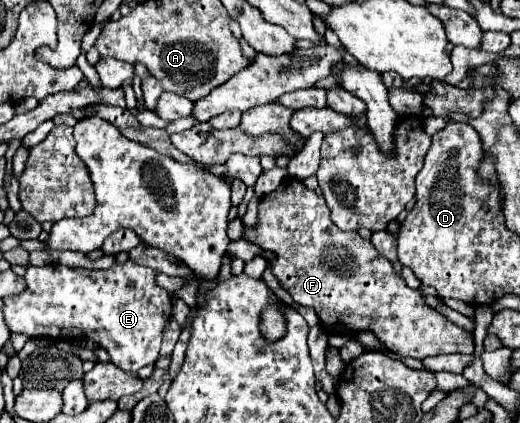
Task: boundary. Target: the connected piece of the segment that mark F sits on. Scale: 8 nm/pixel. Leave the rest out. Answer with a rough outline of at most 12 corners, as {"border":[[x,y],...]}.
{"border":[[297,178],[243,238],[331,334],[473,354],[369,240]]}

